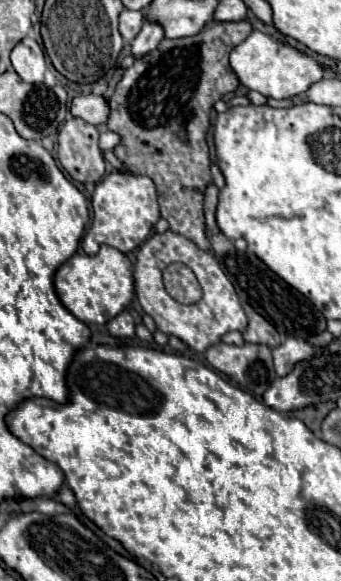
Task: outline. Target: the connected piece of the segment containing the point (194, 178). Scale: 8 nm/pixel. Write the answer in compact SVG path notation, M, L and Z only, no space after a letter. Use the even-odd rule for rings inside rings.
M246 20L242 22L210 22L202 28L200 34L190 38L178 38L178 40L162 40L158 50L148 54L146 58L136 60L118 82L114 94L110 96L110 114L106 120L106 126L110 132L116 132L120 136L120 144L112 148L116 158L122 162L120 172L124 174L142 174L152 178L158 192L158 204L162 218L168 220L170 230L188 238L194 242L200 250L212 254L210 242L206 238L204 230L204 190L210 184L210 150L206 142L206 132L210 126L210 110L216 100L220 100L224 94L234 92L240 84L236 74L228 66L228 54L234 46L238 46L248 34L252 32L250 24ZM190 124L190 138L180 140L176 136L176 130L180 126Z

